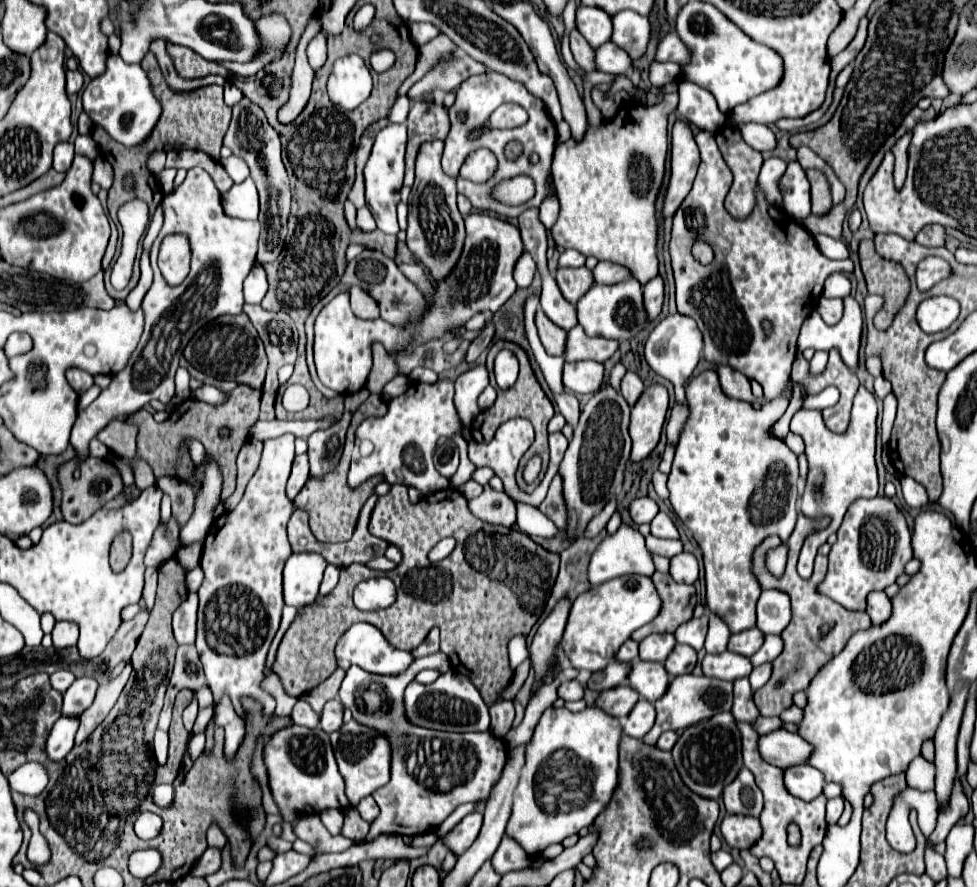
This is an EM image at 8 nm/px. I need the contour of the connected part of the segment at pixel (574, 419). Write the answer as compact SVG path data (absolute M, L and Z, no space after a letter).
M560 394L560 396L554 396L554 400L556 400L558 412L562 412L564 418L568 420L568 424L572 428L576 428L578 420L580 420L580 404L578 404L576 396L574 394Z

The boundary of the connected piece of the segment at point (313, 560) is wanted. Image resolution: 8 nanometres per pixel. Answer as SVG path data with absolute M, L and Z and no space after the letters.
M314 552L292 553L284 566L284 600L288 606L308 606L318 598L318 588L328 562Z

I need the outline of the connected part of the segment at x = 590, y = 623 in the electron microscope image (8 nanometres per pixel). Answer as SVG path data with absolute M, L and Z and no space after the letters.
M628 574L604 582L580 594L570 608L570 618L564 630L564 644L574 668L598 672L608 666L618 654L618 648L632 636L634 630L650 624L662 610L662 598L650 576Z

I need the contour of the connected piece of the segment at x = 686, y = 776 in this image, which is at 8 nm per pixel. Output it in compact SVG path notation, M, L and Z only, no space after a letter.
M722 712L718 716L712 716L710 720L686 728L684 734L678 738L676 746L672 748L672 758L682 782L694 794L718 800L724 788L722 780L732 782L742 768L742 736L732 712Z

